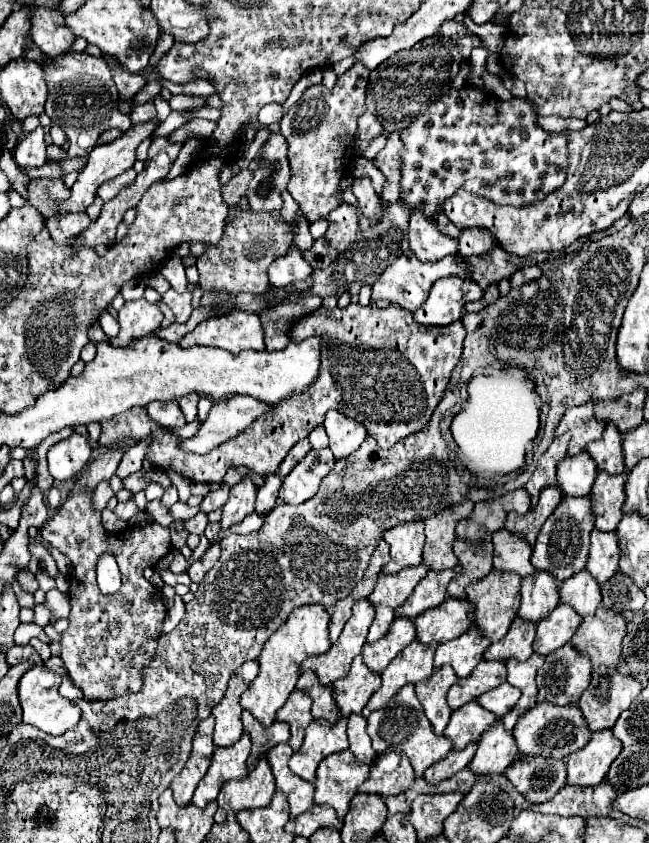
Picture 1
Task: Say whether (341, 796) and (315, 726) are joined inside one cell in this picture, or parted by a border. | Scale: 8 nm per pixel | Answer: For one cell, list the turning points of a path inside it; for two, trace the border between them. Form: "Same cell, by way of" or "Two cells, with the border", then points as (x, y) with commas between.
Two cells, with the border (314, 784), (316, 782), (316, 773), (318, 770), (318, 765), (320, 765), (320, 763), (325, 758), (328, 758), (330, 755), (349, 749)

